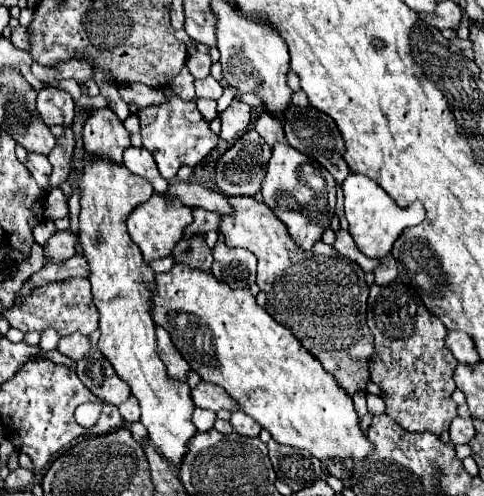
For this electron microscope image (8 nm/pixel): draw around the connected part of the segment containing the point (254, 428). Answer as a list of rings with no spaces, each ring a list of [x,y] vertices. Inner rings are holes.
[[[243,411],[231,415],[231,425],[243,437],[259,437],[259,431],[261,431],[261,425],[255,419],[251,419],[249,415],[245,415]]]

